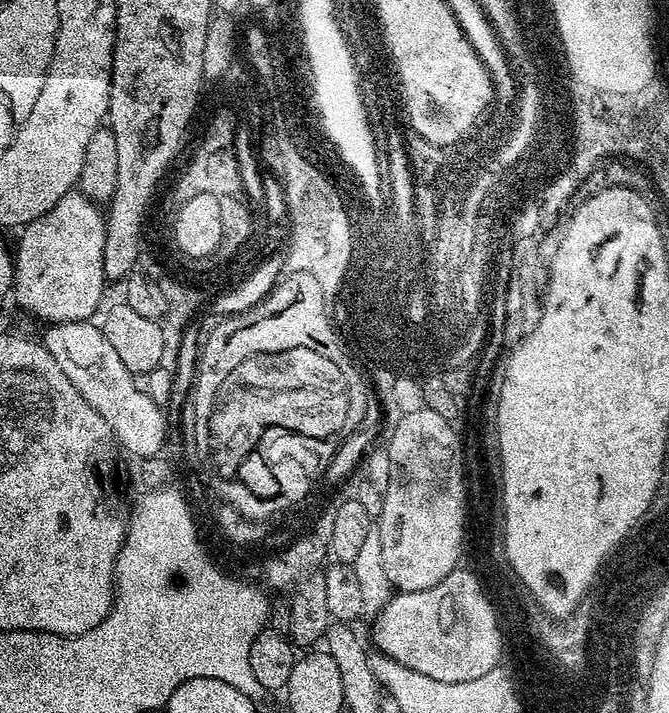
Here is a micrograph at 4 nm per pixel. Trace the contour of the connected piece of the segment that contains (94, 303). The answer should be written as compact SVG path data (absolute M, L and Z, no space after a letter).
M67 192L42 218L23 225L20 245L14 248L14 300L24 312L45 320L45 325L91 321L104 296L104 247L106 246L105 213L101 205L89 200L83 192Z

